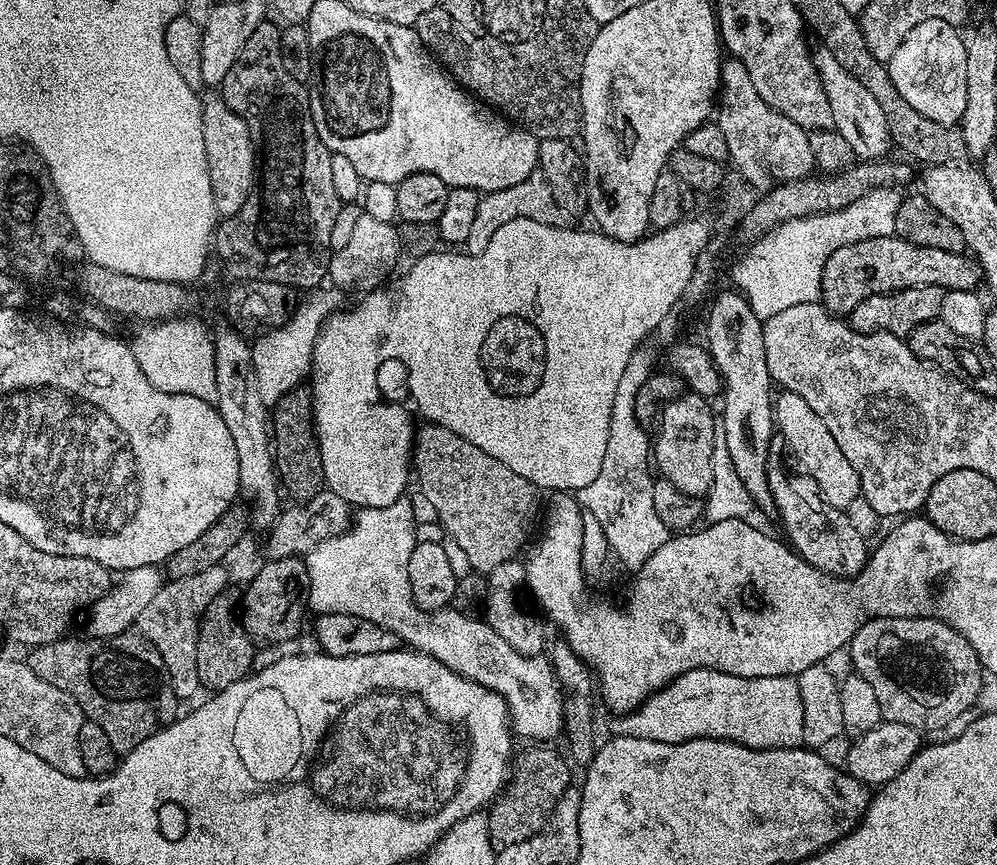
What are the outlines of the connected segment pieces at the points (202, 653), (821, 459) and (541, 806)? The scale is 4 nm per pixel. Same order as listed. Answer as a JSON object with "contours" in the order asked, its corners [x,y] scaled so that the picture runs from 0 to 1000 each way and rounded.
{"contours":[[[[227,682],[211,696],[201,717],[199,733],[199,784],[206,797],[220,798],[245,785],[253,777],[255,746],[245,732],[242,713],[239,711],[239,689]]],[[[783,452],[777,459],[776,490],[781,503],[782,499],[786,503],[786,509],[790,512],[791,520],[798,526],[799,534],[818,558],[818,564],[822,568],[821,577],[825,582],[850,590],[858,577],[864,575],[861,543],[857,543],[849,525],[841,520],[841,511],[837,511],[837,502],[828,497],[828,488],[824,488],[824,483],[820,483],[820,479],[816,479],[816,474],[812,474],[812,469],[808,469],[808,465],[804,465],[800,455]]],[[[530,862],[523,874],[521,871],[517,875],[516,887],[513,889],[512,901],[509,903],[506,914],[493,926],[487,939],[494,977],[502,980],[516,978],[516,973],[524,973],[528,969],[546,961],[560,923],[564,923],[564,918],[575,905],[574,892],[570,889],[571,880],[566,874],[565,876],[554,866],[554,862]]]]}

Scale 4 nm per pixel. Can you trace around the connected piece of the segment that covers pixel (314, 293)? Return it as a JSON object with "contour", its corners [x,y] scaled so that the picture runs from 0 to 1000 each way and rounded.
{"contour":[[[321,331],[310,336],[305,348],[294,355],[290,366],[280,377],[273,377],[268,380],[266,388],[261,388],[253,398],[253,413],[255,414],[255,432],[259,440],[259,452],[263,454],[263,465],[267,468],[275,468],[286,458],[291,451],[302,447],[307,436],[313,429],[313,406],[315,395],[321,385],[321,378],[326,370],[338,360],[346,350],[346,339],[336,331]]]}

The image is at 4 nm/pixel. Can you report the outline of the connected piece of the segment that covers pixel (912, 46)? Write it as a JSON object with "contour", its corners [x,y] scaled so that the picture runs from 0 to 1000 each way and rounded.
{"contour":[[[926,23],[921,25],[921,30],[917,30],[917,35],[913,35],[913,39],[909,39],[905,53],[901,53],[901,58],[897,58],[897,62],[889,72],[891,84],[901,104],[901,109],[905,109],[905,113],[909,113],[909,118],[913,118],[917,123],[917,127],[921,127],[921,132],[925,132],[929,136],[937,136],[937,141],[942,143],[962,145],[965,136],[965,127],[969,127],[969,46],[966,40],[963,43],[963,36],[964,34],[960,29],[948,23]]]}

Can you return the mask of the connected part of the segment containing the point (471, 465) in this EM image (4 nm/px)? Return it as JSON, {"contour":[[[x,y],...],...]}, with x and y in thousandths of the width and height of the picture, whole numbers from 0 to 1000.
{"contour":[[[432,488],[424,491],[426,495],[416,501],[415,517],[413,519],[412,540],[415,542],[415,555],[421,558],[421,569],[425,572],[425,578],[434,587],[436,600],[442,606],[447,616],[448,623],[459,627],[459,631],[463,631],[463,636],[467,640],[467,645],[471,645],[471,654],[474,661],[491,662],[499,654],[504,654],[504,650],[512,650],[519,646],[523,640],[522,632],[526,628],[531,628],[530,618],[534,615],[534,605],[539,605],[540,592],[538,597],[538,572],[540,565],[538,561],[532,558],[528,553],[524,553],[524,548],[516,548],[516,543],[512,543],[512,539],[508,539],[504,534],[499,534],[499,529],[491,529],[491,525],[487,525],[487,520],[479,520],[479,516],[475,516],[475,511],[467,511],[467,506],[463,506],[459,502],[455,502],[455,497],[447,497],[441,490]]]}

